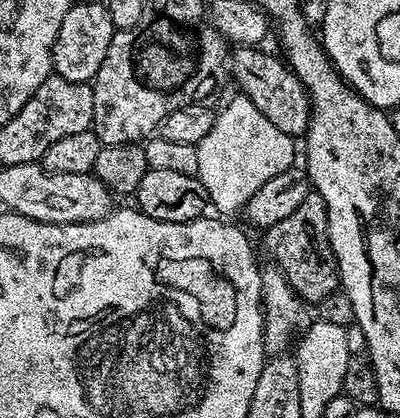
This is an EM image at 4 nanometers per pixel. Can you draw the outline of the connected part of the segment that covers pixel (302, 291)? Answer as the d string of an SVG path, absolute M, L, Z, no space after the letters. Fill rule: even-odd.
M310 191L306 199L302 199L301 205L289 215L287 219L281 219L279 223L274 223L274 227L263 230L264 249L272 256L271 264L280 269L282 275L288 281L293 292L305 303L312 301L324 301L332 292L341 288L340 268L334 255L334 247L330 243L330 219L328 218L328 208L315 191Z

